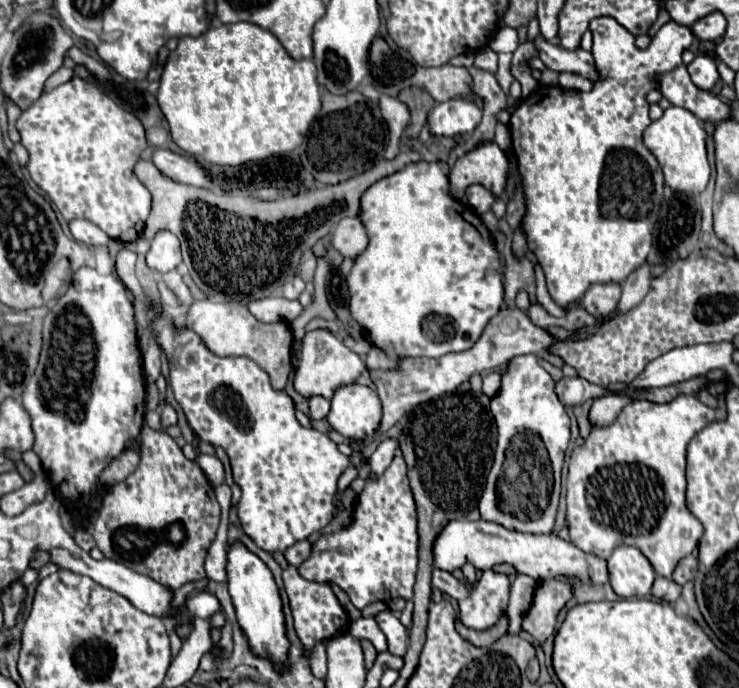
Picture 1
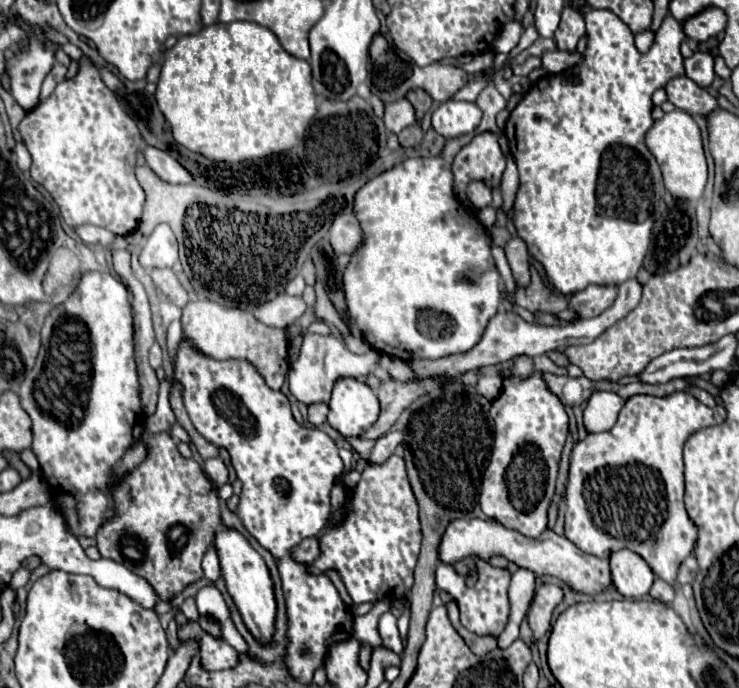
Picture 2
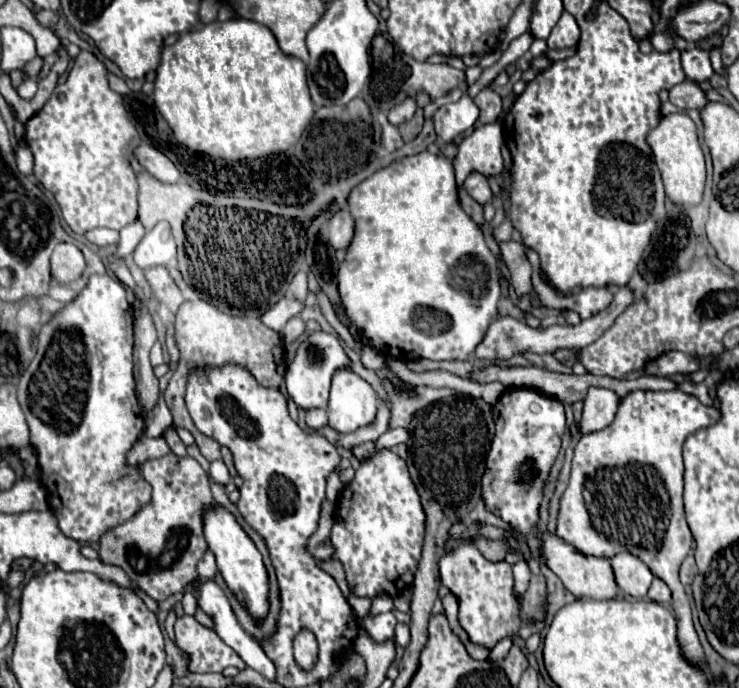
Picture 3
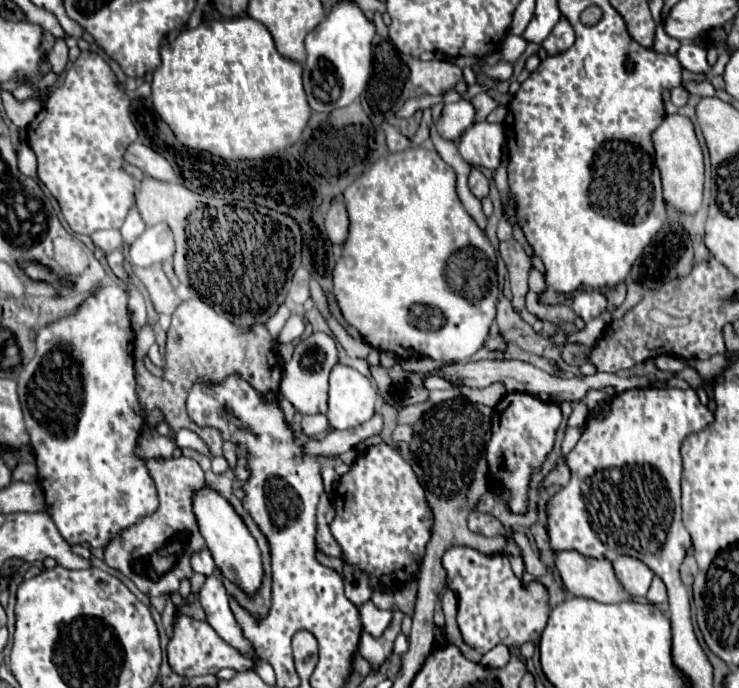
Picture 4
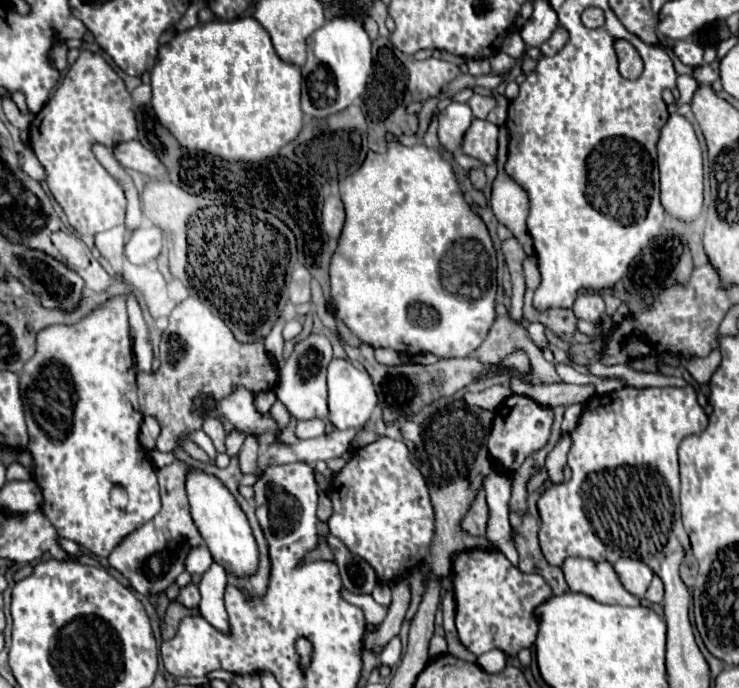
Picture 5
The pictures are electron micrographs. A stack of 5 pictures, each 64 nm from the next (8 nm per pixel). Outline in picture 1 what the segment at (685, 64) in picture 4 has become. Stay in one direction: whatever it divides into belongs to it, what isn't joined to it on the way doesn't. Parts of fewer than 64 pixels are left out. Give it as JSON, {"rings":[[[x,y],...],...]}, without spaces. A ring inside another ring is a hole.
{"rings":[[[696,56],[692,64],[688,64],[688,72],[692,76],[692,82],[702,88],[702,90],[712,90],[716,80],[720,78],[718,76],[718,70],[716,70],[716,64],[712,58],[708,56]]]}

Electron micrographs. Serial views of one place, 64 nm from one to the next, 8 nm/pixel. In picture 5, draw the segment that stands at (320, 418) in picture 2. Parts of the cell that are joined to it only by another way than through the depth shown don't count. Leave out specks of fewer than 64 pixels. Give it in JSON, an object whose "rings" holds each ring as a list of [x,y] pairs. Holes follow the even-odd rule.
{"rings":[[[300,420],[296,426],[296,436],[306,440],[306,438],[316,438],[326,432],[324,420]]]}

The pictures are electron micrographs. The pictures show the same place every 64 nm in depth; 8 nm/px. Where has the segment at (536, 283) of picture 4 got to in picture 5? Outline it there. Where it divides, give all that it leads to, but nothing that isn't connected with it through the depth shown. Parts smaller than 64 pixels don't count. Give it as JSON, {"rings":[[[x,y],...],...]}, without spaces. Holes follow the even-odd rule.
{"rings":[[[530,258],[524,260],[524,276],[526,276],[526,286],[528,288],[536,290],[540,286],[540,270]]]}

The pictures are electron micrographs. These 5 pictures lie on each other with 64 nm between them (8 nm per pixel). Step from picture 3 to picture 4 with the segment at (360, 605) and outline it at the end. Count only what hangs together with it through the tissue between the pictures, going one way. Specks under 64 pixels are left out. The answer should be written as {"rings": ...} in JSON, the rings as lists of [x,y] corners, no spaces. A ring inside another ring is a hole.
{"rings":[[[344,564],[344,590],[346,590],[346,598],[356,608],[360,608],[360,604],[364,604],[364,602],[368,602],[372,598],[368,578],[360,570],[356,570],[356,568],[348,566],[348,564]]]}

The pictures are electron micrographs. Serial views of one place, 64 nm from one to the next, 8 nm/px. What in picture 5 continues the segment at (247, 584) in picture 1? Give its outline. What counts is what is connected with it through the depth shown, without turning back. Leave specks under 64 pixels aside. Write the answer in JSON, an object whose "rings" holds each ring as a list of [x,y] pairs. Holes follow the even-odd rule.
{"rings":[[[194,470],[186,480],[186,492],[190,500],[190,512],[196,522],[196,528],[200,530],[202,538],[206,540],[206,546],[220,566],[228,574],[234,574],[238,578],[250,578],[258,572],[258,544],[252,536],[252,530],[248,526],[248,520],[240,506],[236,504],[234,496],[224,488],[224,484],[210,474],[204,474],[202,470]]]}

